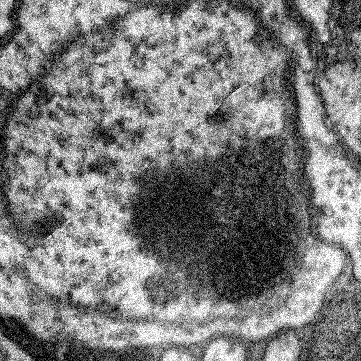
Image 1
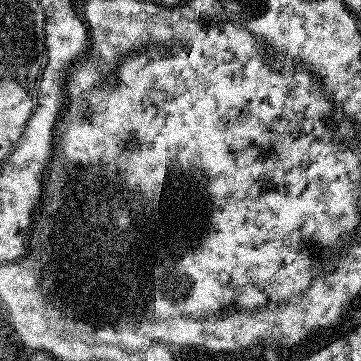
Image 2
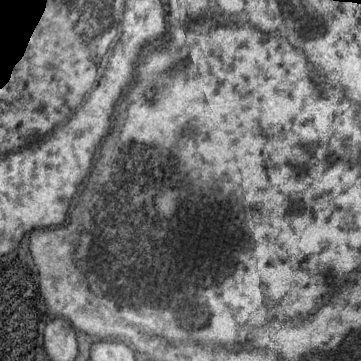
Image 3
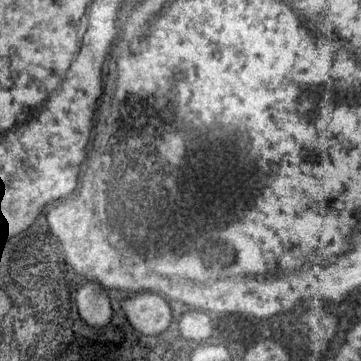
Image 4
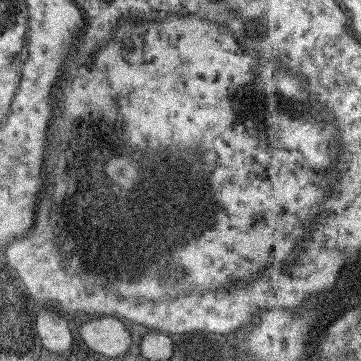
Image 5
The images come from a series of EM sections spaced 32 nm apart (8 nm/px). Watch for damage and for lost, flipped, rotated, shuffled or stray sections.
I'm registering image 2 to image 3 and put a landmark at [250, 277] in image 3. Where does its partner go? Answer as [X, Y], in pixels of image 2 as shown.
[224, 239]

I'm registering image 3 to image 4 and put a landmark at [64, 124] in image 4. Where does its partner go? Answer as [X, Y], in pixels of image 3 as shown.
[66, 156]

